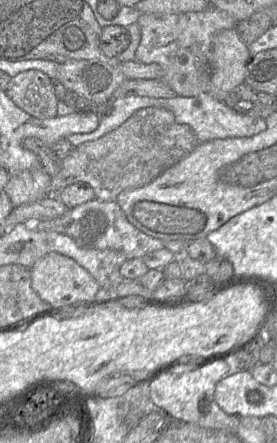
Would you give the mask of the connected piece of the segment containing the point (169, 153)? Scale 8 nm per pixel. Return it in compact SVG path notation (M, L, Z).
M161 107L140 109L117 129L97 140L84 142L67 154L61 160L60 171L51 179L50 195L57 195L70 184L84 182L92 187L97 199L116 202L122 191L142 187L152 182L167 168L190 154L199 143L193 130L188 125L178 123L170 110Z

